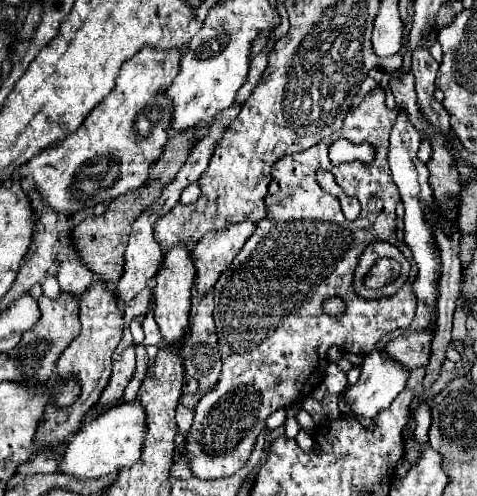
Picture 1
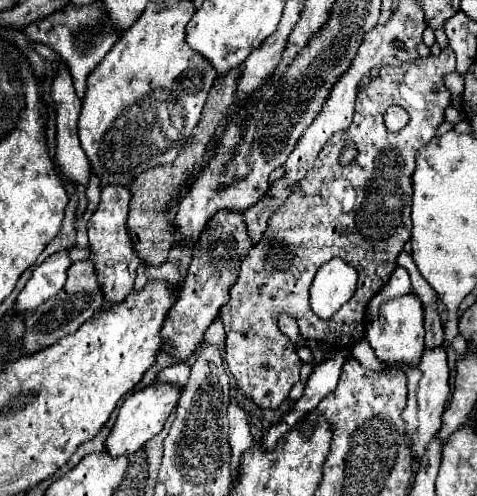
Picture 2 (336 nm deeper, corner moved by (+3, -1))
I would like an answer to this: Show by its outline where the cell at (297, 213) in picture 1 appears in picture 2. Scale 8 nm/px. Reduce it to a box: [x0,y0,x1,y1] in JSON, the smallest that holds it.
[220,47,456,409]

